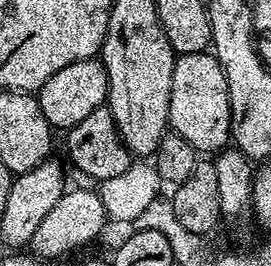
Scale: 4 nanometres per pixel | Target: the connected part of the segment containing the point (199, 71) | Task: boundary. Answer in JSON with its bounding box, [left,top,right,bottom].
[169,52,233,156]

